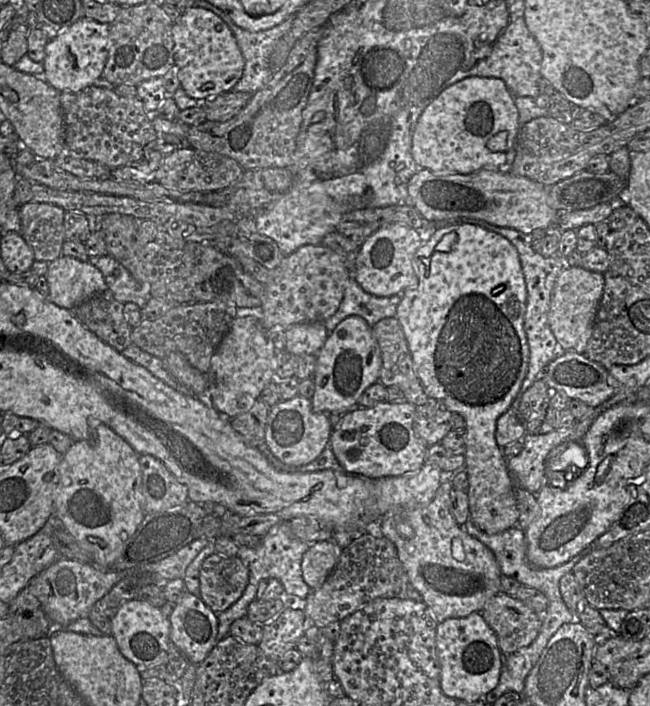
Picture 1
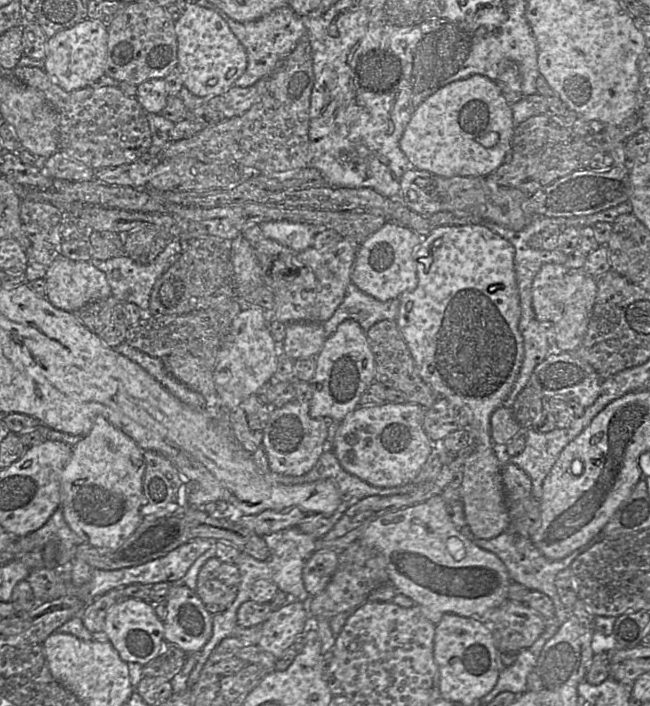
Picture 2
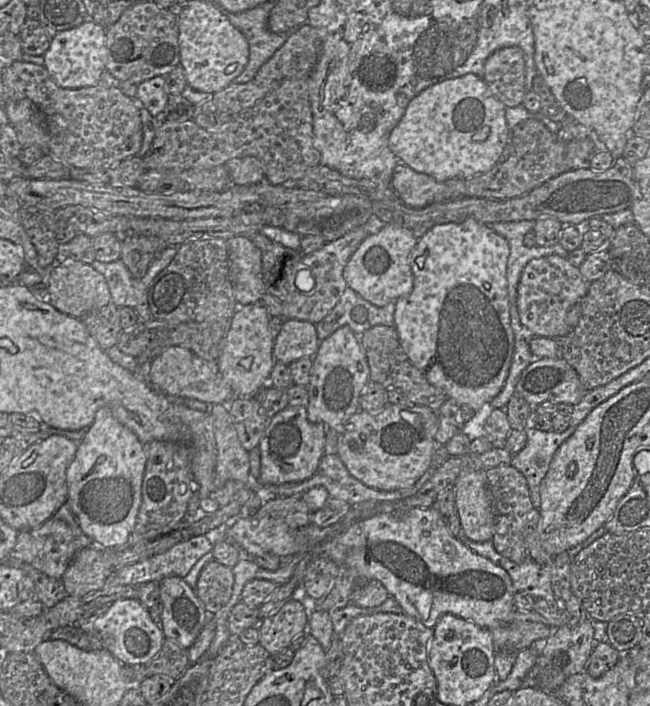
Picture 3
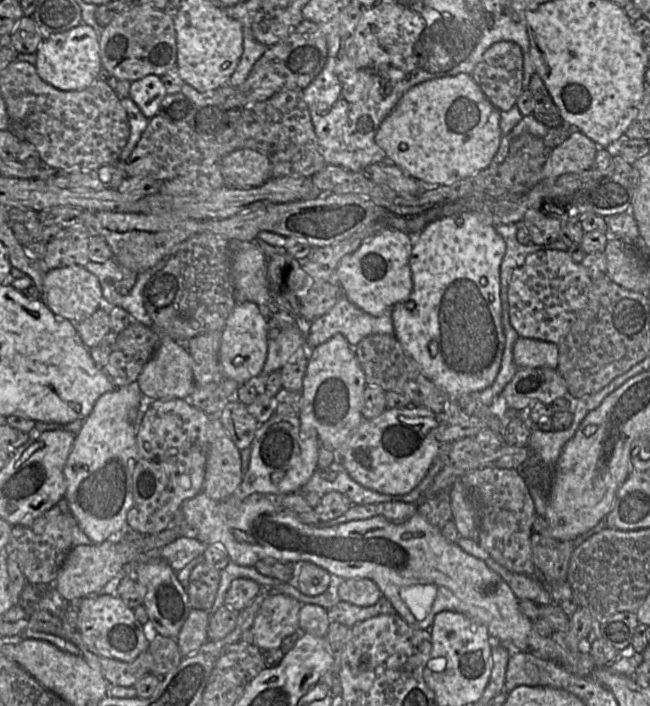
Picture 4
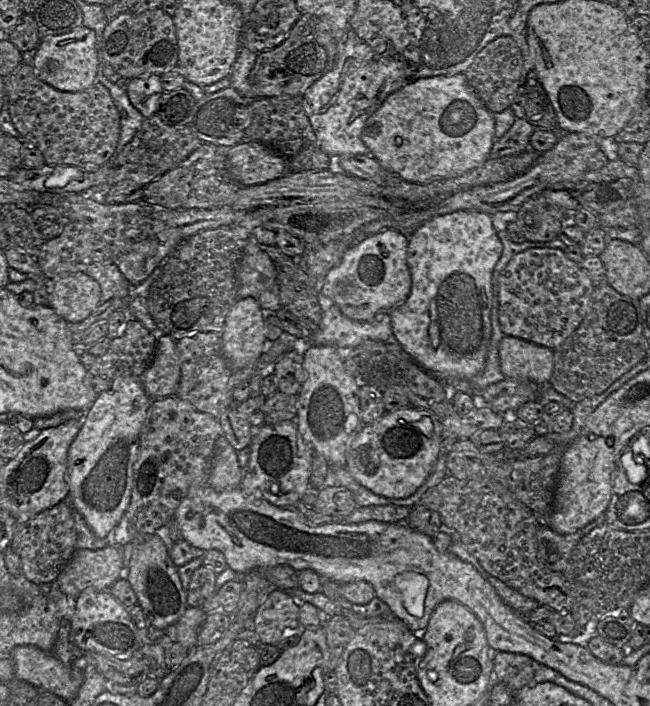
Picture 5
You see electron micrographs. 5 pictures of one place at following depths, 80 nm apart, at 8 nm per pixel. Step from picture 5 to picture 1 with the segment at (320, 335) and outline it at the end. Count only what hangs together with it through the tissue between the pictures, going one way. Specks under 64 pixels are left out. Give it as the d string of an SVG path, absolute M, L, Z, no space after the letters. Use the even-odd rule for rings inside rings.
M351 275L345 283L343 299L337 311L323 323L331 333L343 319L358 315L372 327L383 318L396 315L402 295L403 293L389 297L372 295L364 291Z

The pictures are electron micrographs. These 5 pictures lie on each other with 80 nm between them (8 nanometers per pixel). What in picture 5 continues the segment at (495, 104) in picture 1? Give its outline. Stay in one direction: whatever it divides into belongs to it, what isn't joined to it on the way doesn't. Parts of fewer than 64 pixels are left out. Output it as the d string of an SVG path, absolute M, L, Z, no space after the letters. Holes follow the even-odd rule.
M464 74L453 76L434 76L418 79L396 92L390 94L381 104L381 106L367 119L361 133L361 139L369 150L370 156L376 159L379 164L389 173L397 175L401 179L415 184L427 184L434 180L443 180L460 176L470 170L482 165L489 157L492 145L495 141L495 120L493 114L483 105L475 91L472 89ZM428 157L434 157L436 165L429 167L427 165Z

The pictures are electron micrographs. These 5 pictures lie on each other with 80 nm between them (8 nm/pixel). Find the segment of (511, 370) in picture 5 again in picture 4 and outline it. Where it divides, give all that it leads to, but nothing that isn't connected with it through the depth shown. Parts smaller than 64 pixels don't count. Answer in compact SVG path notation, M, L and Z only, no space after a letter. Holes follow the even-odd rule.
M519 337L513 346L513 360L518 369L538 367L556 369L558 345L543 340Z

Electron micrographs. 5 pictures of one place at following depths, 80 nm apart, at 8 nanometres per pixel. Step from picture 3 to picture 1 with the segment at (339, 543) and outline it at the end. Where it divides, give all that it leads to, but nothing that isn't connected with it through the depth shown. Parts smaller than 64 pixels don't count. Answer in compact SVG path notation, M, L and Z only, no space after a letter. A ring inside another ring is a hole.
M443 471L441 482L433 500L424 507L417 507L406 514L406 518L414 530L412 538L405 538L396 530L395 521L387 519L381 523L383 537L391 540L398 552L411 586L422 595L424 602L435 620L440 623L447 618L466 617L473 612L481 612L485 604L493 596L500 593L502 576L497 558L490 548L475 537L468 534L451 513L452 483L446 475L452 471Z

